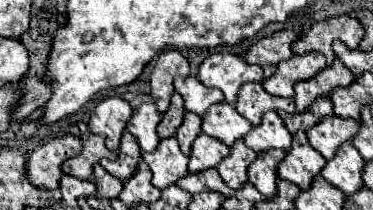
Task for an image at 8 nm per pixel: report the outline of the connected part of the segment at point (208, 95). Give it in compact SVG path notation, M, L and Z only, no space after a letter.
M178 76L174 80L174 88L178 94L182 94L184 108L198 116L204 116L212 104L224 102L224 96L222 92L218 92L218 88L208 88L194 76L186 76L186 78Z

